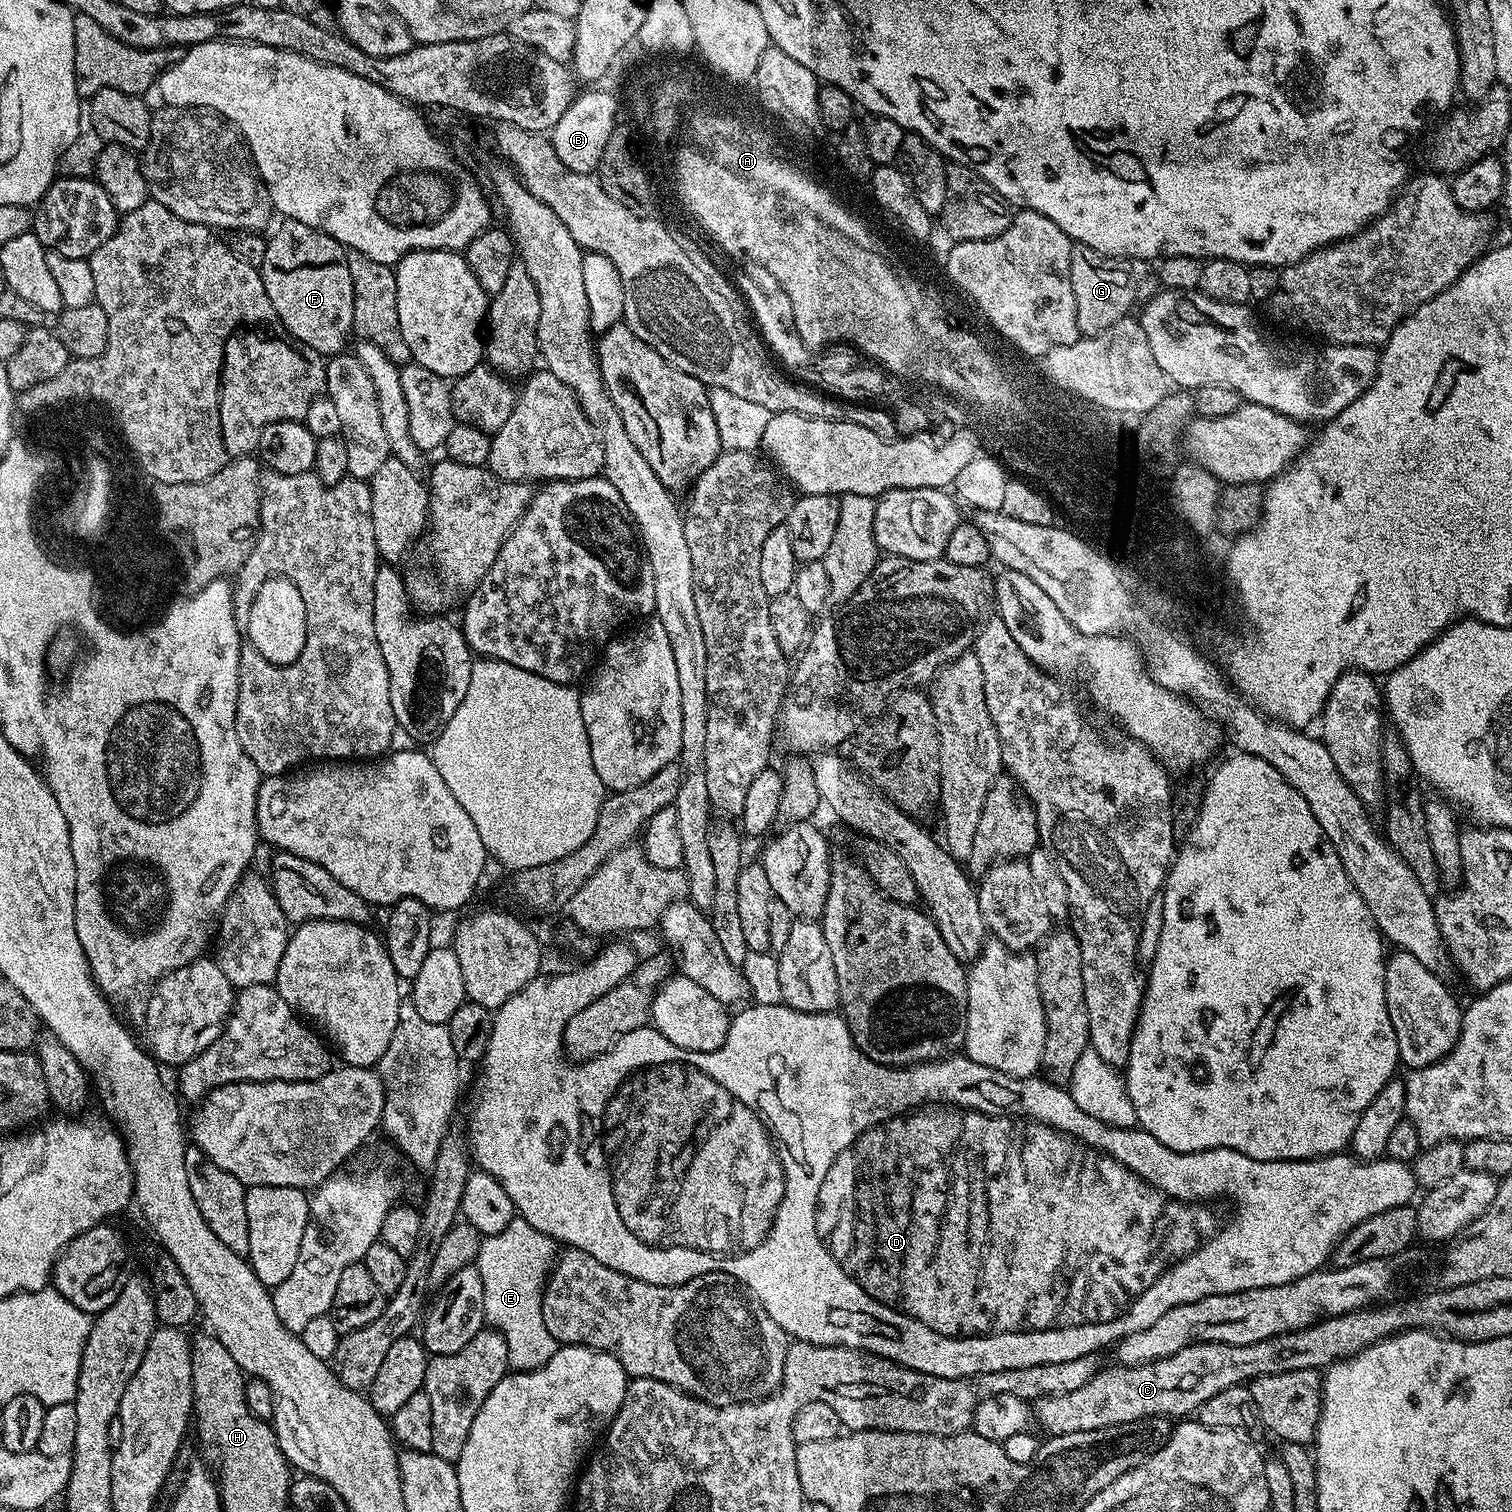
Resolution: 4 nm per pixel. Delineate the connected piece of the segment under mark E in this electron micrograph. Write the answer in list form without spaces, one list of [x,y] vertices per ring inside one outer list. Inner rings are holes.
[[[519,1218],[512,1220],[506,1230],[483,1237],[480,1241],[480,1253],[474,1267],[482,1274],[484,1283],[484,1319],[506,1338],[508,1363],[517,1372],[533,1372],[535,1368],[542,1367],[550,1362],[558,1347],[558,1341],[550,1334],[550,1330],[546,1330],[546,1322],[542,1322],[544,1281],[548,1279],[557,1255],[557,1241],[542,1234],[542,1230],[534,1230],[530,1222]]]

